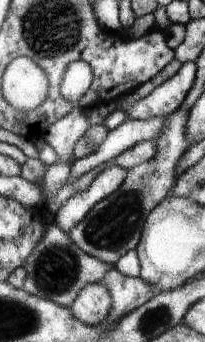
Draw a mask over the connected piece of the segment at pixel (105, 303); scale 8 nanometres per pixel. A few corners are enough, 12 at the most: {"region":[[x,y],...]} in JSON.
{"region":[[102,282],[86,284],[70,304],[74,318],[98,326],[112,298]]}

